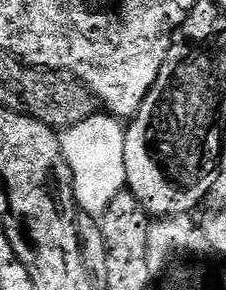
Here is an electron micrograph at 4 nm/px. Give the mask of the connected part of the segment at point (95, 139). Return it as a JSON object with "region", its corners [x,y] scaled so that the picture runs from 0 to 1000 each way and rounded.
{"region":[[[407,393],[398,407],[292,445],[270,469],[279,531],[296,545],[296,569],[314,590],[310,631],[332,634],[332,676],[350,690],[403,676],[403,693],[376,710],[376,731],[416,752],[451,748],[496,683],[496,666],[473,662],[456,631],[500,617],[504,607],[549,603],[544,534],[553,531],[558,445],[513,403],[482,393],[451,397]]]}

